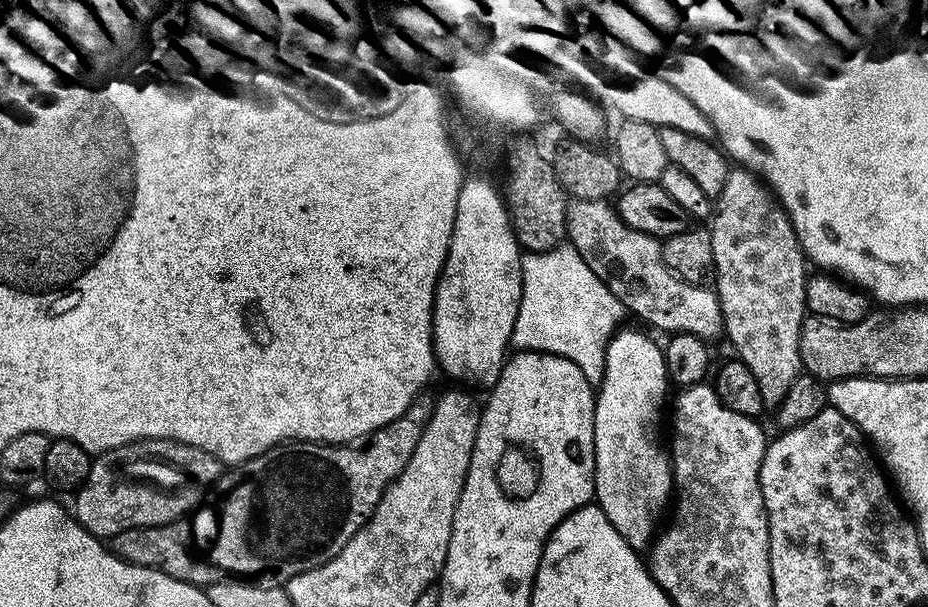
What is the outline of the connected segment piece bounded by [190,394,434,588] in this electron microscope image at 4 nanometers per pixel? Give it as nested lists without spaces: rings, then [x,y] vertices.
[[[417,395],[398,418],[357,439],[347,442],[289,440],[267,448],[262,454],[245,460],[235,470],[229,471],[232,473],[229,476],[227,473],[219,481],[220,493],[209,502],[208,509],[200,513],[197,511],[191,517],[190,536],[200,540],[201,548],[201,552],[195,553],[194,559],[220,574],[220,564],[212,560],[212,552],[224,544],[232,556],[244,556],[244,560],[252,560],[243,579],[267,588],[287,585],[290,578],[333,560],[342,546],[346,546],[346,542],[350,542],[350,538],[354,538],[354,534],[358,534],[361,526],[371,518],[385,489],[409,461],[434,403],[431,395],[424,395]]]

